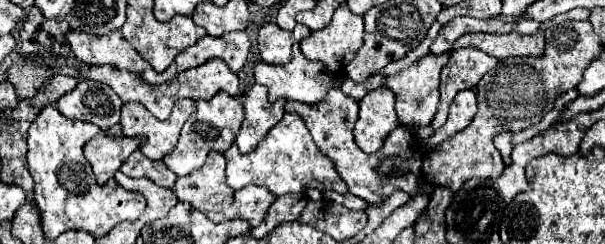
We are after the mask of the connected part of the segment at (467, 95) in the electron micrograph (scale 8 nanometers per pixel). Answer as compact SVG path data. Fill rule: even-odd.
M470 89L468 91L460 91L456 95L456 99L452 101L452 105L450 105L448 121L440 129L436 129L434 135L430 137L432 139L432 147L440 145L448 137L452 137L458 131L462 131L472 121L474 115L476 115L476 95L474 95L474 91L470 91Z

